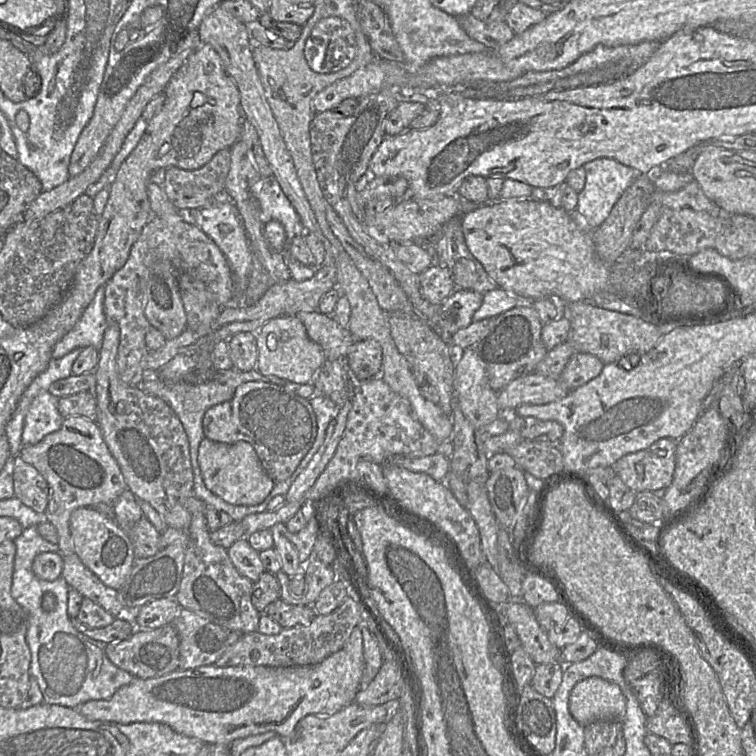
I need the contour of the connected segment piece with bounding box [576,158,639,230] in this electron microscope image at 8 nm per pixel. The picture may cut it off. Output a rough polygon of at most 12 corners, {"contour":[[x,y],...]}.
{"contour":[[612,158],[585,163],[576,212],[595,230],[639,173]]}

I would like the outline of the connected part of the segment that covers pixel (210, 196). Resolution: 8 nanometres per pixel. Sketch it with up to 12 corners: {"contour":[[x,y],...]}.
{"contour":[[230,148],[196,170],[166,169],[161,185],[182,213],[222,195]]}

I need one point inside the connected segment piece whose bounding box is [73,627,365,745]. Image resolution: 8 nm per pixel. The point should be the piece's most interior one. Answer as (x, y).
(218, 705)

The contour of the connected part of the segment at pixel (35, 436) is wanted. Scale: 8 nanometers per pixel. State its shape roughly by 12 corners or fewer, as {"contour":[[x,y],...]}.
{"contour":[[40,392],[29,406],[23,446],[57,431],[59,398]]}

